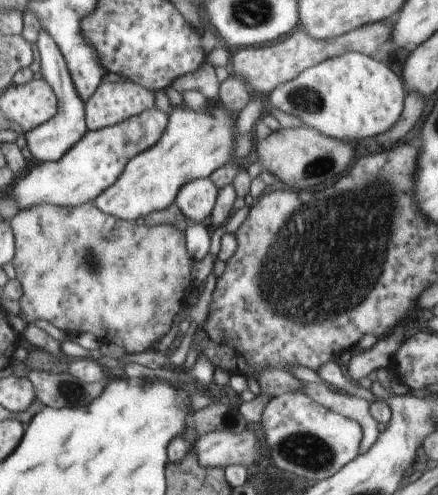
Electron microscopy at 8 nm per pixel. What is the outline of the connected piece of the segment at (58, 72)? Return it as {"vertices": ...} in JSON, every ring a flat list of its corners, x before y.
{"vertices":[[43,29,39,30,39,38,35,42,35,52,39,52,43,80,51,86,57,98,57,112,48,122,29,130,29,132,23,132,23,134,35,161,53,162,55,160,57,162,71,146,83,138,88,130,86,128,85,100,83,100,83,96,79,96,81,92,77,92,77,88,73,84,73,76,67,68,63,54,53,38]]}

